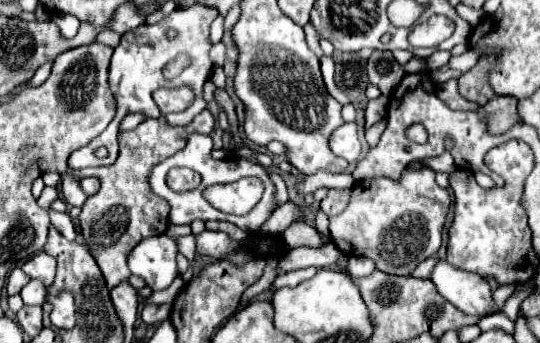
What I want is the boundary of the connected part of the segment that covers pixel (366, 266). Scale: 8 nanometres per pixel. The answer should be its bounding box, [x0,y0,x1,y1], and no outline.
[347,256,377,278]

